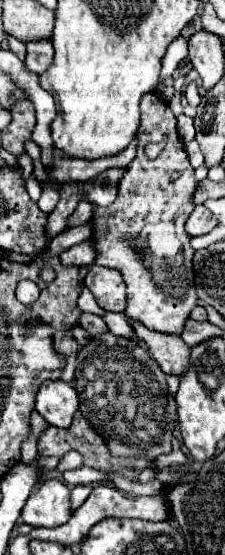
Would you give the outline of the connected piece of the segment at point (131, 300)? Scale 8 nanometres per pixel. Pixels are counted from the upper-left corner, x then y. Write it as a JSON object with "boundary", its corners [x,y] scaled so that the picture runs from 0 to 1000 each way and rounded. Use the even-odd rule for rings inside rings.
{"boundary":[[[653,168],[627,178],[627,225],[618,225],[609,250],[618,250],[609,283],[582,290],[573,308],[529,330],[511,366],[493,366],[484,373],[422,373],[413,380],[413,438],[431,449],[422,474],[520,485],[547,495],[547,506],[564,514],[564,553],[556,553],[564,575],[609,578],[653,593],[680,593],[707,600],[804,604],[822,578],[840,575],[840,564],[876,546],[876,528],[858,514],[858,474],[849,474],[867,449],[840,441],[840,420],[822,416],[822,398],[867,377],[867,369],[849,366],[849,355],[876,341],[876,326],[858,315],[858,301],[831,286],[822,261],[796,250],[796,240],[778,229],[778,207],[751,196],[751,189],[716,182],[698,168]],[[716,250],[742,250],[742,261],[689,286],[662,286],[644,279],[644,261],[716,258]],[[778,308],[804,308],[804,319],[778,330],[760,330],[751,323]]]}

